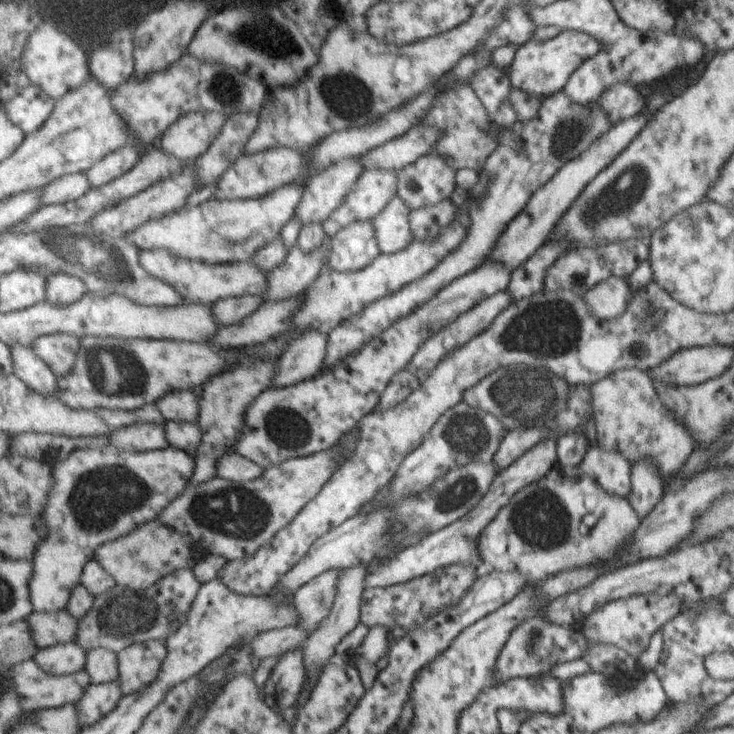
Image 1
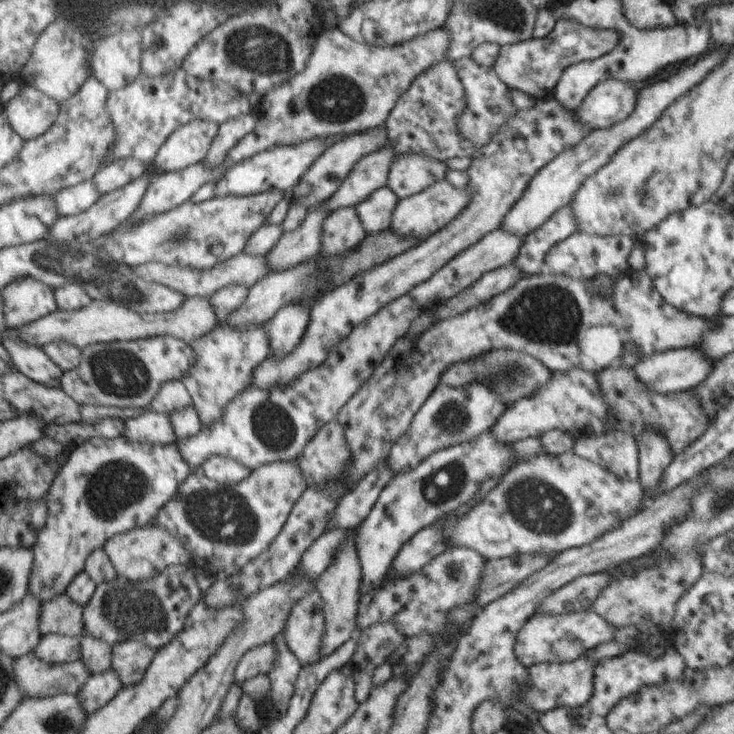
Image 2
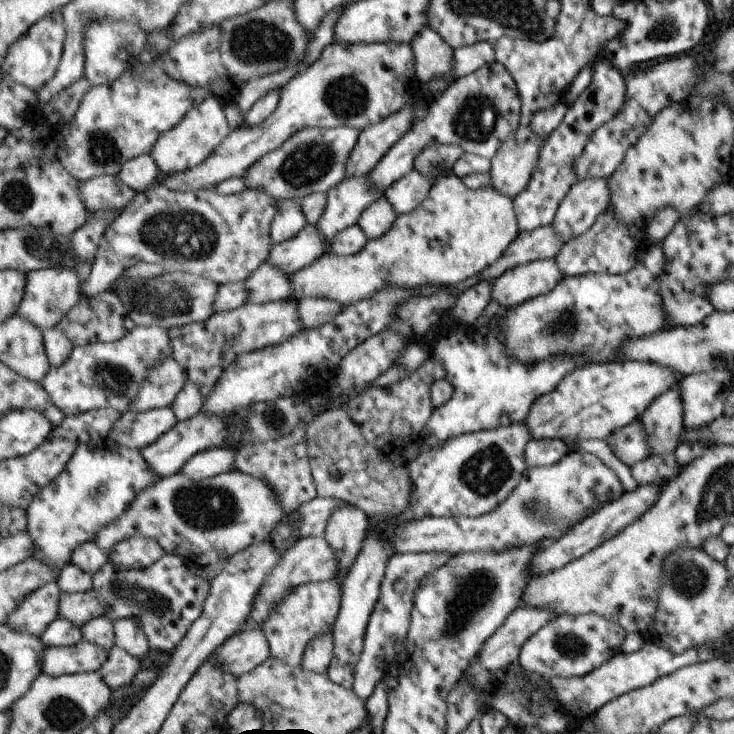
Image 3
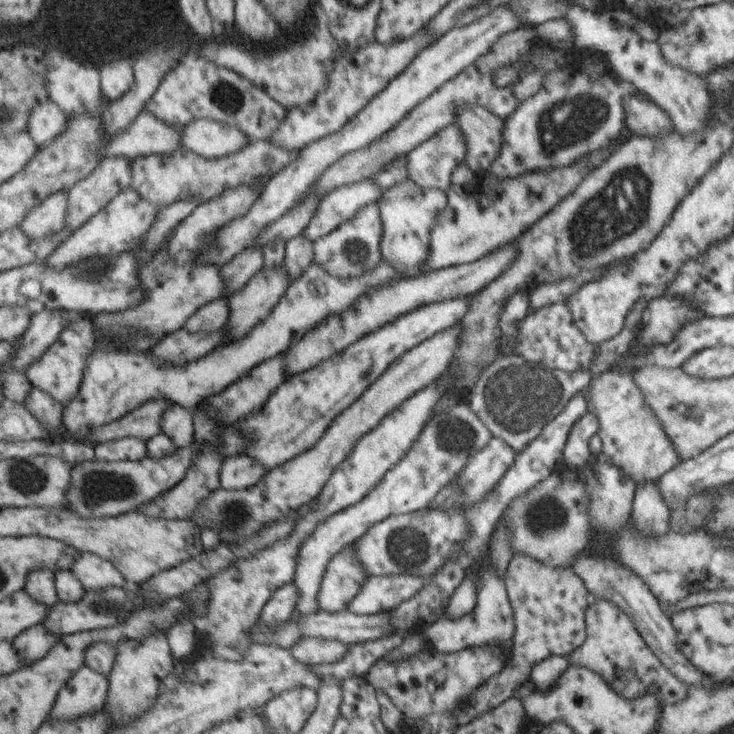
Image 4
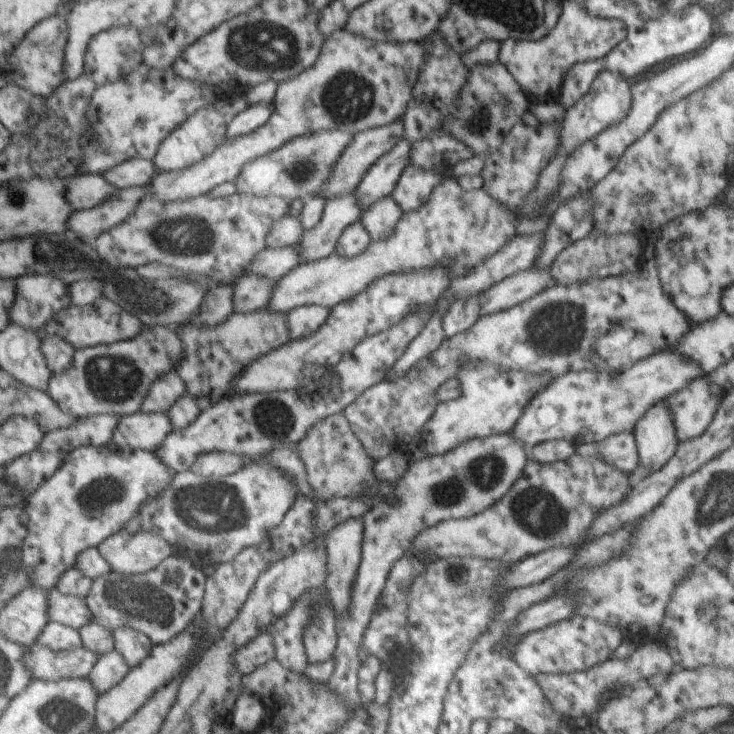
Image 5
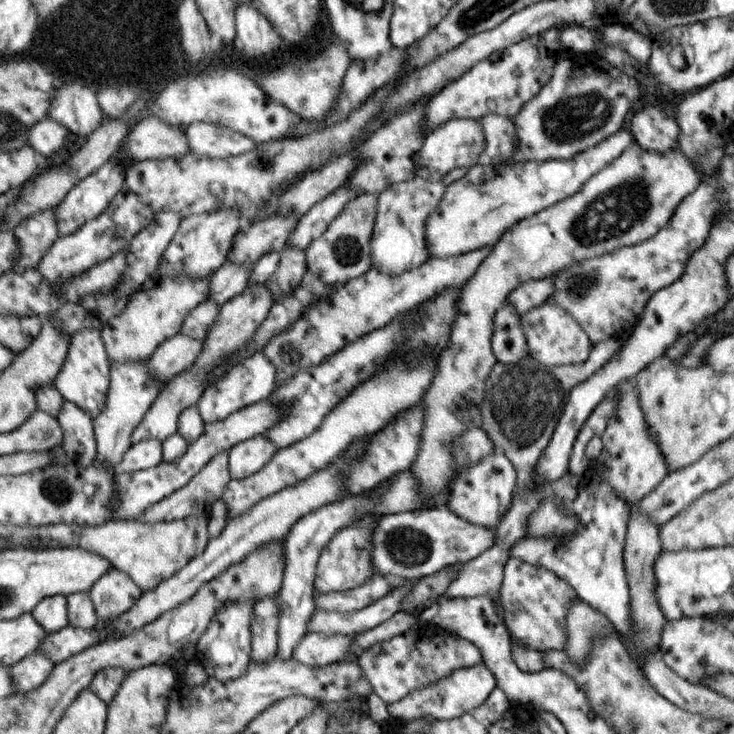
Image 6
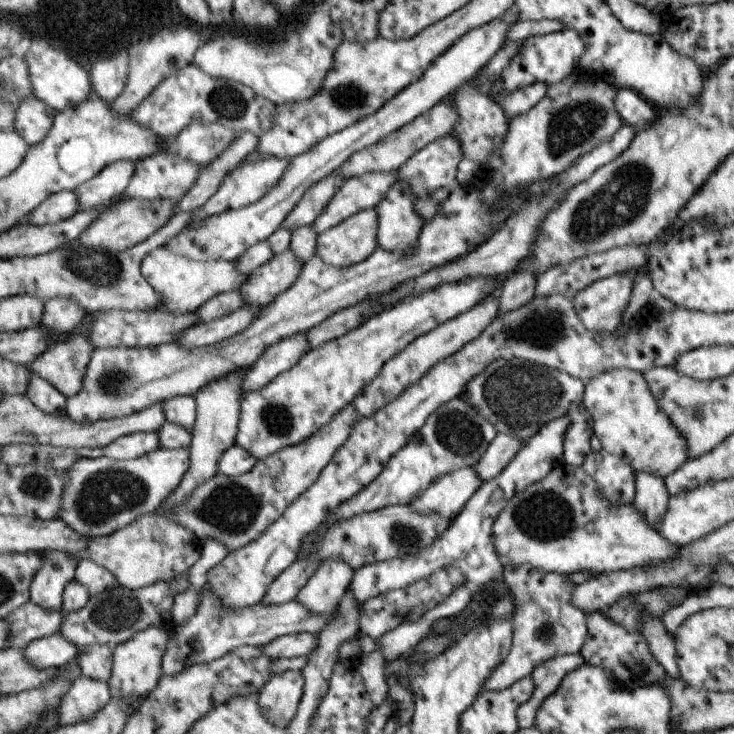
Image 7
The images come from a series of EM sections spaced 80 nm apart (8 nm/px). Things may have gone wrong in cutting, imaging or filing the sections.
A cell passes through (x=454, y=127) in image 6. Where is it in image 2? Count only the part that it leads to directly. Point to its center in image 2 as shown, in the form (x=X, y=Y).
(x=412, y=172)

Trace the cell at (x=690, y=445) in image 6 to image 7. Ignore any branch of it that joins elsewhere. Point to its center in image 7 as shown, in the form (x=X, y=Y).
(x=705, y=413)

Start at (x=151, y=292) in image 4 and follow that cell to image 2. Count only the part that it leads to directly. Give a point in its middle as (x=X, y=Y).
(x=244, y=269)

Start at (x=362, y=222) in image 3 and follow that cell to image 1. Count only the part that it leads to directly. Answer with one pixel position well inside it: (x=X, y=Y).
(x=391, y=226)

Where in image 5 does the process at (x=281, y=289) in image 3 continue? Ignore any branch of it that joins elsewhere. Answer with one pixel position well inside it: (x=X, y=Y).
(x=253, y=293)

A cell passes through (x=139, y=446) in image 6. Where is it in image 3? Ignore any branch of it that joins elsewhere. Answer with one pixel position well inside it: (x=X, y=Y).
(x=136, y=430)

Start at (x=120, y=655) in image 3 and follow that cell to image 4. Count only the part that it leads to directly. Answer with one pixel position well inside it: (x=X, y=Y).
(x=84, y=696)

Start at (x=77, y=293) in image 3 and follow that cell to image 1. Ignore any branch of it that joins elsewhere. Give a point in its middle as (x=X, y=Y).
(x=20, y=289)

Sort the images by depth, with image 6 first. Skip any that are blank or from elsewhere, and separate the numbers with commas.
6, 4, 7, 1, 2, 5, 3

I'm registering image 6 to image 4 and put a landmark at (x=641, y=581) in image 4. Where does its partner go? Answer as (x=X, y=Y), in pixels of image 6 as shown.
(x=632, y=592)

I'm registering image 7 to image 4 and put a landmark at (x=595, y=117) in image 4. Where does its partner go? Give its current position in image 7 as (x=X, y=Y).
(x=600, y=116)

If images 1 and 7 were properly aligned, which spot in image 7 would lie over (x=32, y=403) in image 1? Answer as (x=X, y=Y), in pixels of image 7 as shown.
(x=36, y=414)

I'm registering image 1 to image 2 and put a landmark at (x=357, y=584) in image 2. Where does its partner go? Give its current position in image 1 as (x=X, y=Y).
(x=366, y=578)

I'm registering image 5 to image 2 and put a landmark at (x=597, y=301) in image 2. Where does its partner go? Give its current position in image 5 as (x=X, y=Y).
(x=602, y=309)

